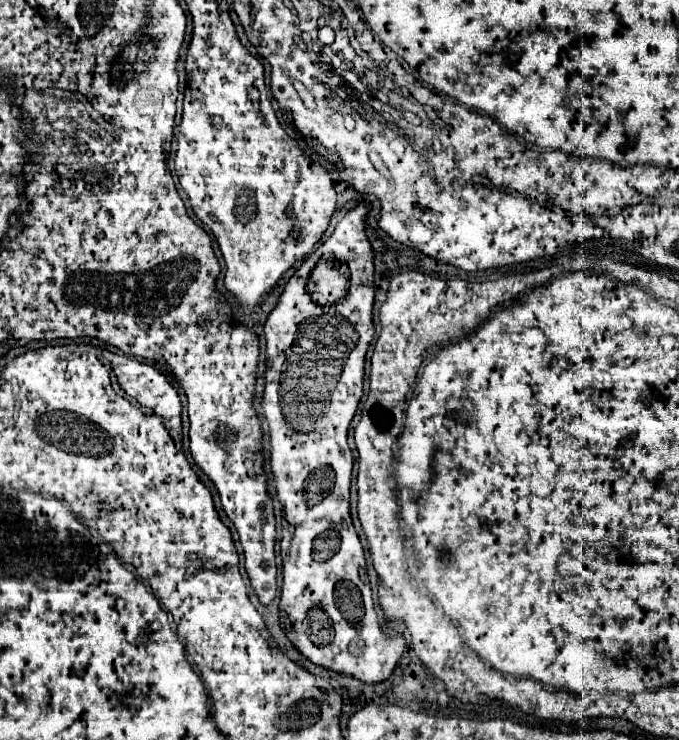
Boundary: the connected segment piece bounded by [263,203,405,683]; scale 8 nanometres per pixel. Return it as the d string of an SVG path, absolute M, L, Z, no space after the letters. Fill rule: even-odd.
M359 203L355 209L347 211L347 215L339 221L339 225L335 227L335 231L331 233L331 237L321 243L321 247L311 253L303 265L297 269L297 273L289 279L289 283L285 285L279 301L277 301L277 307L271 311L267 323L265 323L265 339L267 339L267 371L265 371L265 395L263 395L263 413L267 417L267 423L269 423L269 433L271 433L271 471L275 475L275 485L277 485L277 493L279 493L279 501L283 505L283 513L285 513L285 523L283 523L283 539L281 539L281 559L283 559L283 587L281 587L281 603L279 603L279 623L283 627L283 631L287 633L287 639L299 649L299 653L309 659L311 663L319 665L319 667L325 667L329 671L337 671L337 673L345 673L345 675L351 675L363 683L381 683L385 679L389 679L389 675L393 673L397 661L401 659L403 655L403 649L405 649L405 641L403 637L389 637L385 633L385 627L381 625L379 617L377 617L377 611L373 607L373 597L371 597L371 585L369 585L369 577L367 577L367 565L365 565L365 551L361 547L361 541L359 541L359 535L353 527L353 521L351 521L351 511L349 511L349 487L351 487L351 467L353 467L353 457L351 457L351 449L347 445L347 431L349 431L349 425L351 425L351 419L355 417L355 411L357 411L357 405L359 405L359 399L363 395L363 363L365 363L365 353L371 345L371 339L375 335L375 325L373 325L373 301L371 299L371 283L363 283L363 287L359 287L359 283L351 283L349 287L349 293L347 297L339 303L339 305L333 305L333 307L321 307L321 305L315 305L305 289L307 285L307 277L309 277L309 271L315 267L317 259L319 259L319 253L333 253L333 257L341 263L347 263L347 267L351 269L351 277L373 277L373 249L371 249L371 243L367 239L367 233L365 233L365 217L367 213L371 211L371 205L369 203Z

